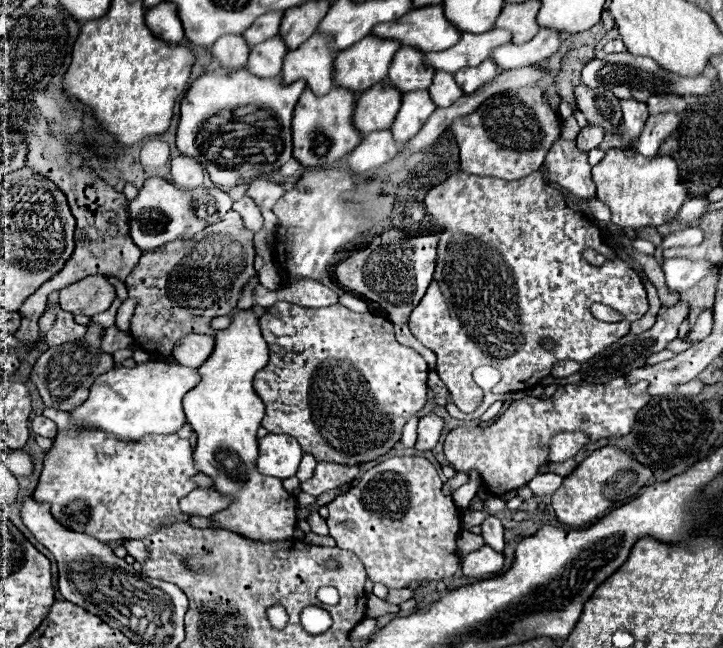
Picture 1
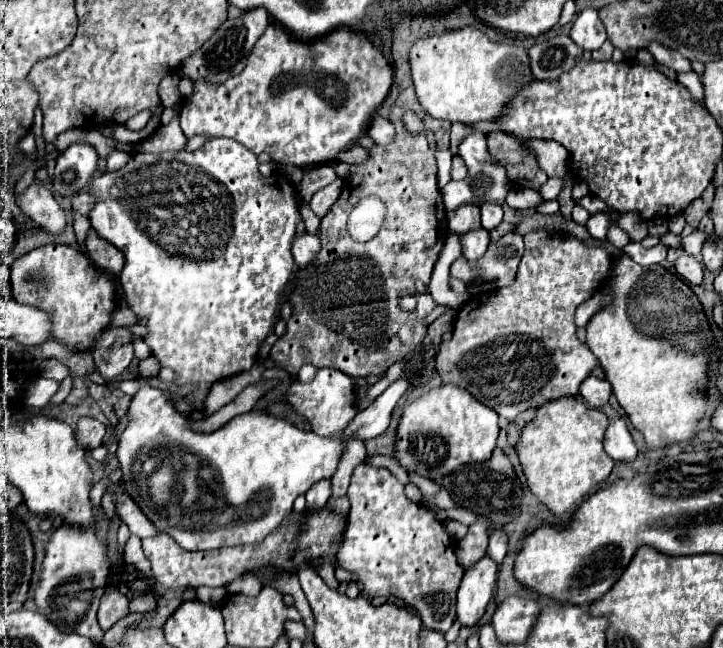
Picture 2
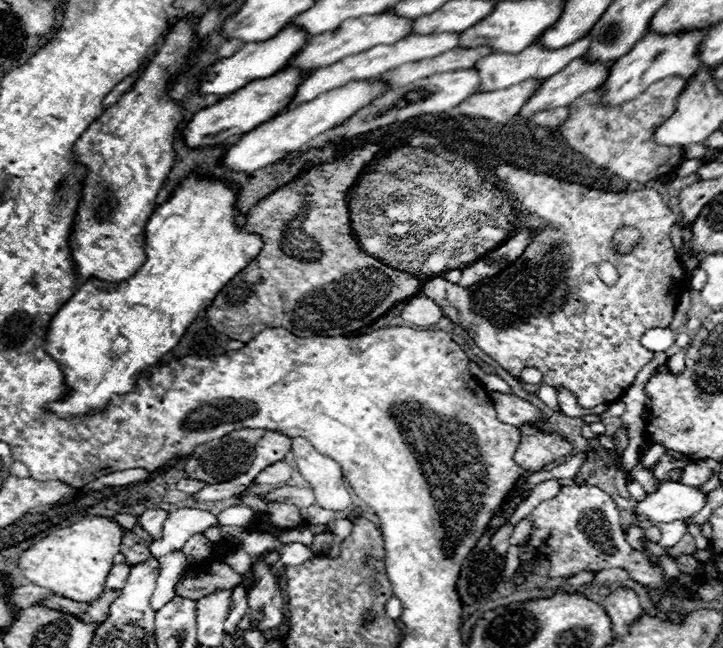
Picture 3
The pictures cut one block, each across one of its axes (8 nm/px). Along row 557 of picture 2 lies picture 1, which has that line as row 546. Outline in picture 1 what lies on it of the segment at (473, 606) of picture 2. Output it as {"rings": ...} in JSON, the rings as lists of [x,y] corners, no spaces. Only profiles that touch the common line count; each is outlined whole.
{"rings":[[[482,546],[476,552],[470,552],[468,556],[462,558],[462,570],[464,576],[474,576],[474,578],[490,578],[500,574],[504,566],[504,556],[490,546]]]}

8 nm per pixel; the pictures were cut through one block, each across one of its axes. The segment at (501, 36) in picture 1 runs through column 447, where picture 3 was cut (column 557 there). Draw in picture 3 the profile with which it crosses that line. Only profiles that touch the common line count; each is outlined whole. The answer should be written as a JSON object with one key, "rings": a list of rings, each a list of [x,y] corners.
{"rings":[[[582,38],[582,42],[574,42],[574,46],[564,46],[562,50],[542,50],[542,46],[532,44],[528,48],[524,48],[518,54],[488,54],[486,58],[482,58],[482,62],[474,64],[474,70],[478,72],[480,84],[476,88],[476,92],[494,92],[494,90],[502,90],[502,88],[510,88],[514,84],[520,84],[524,80],[546,80],[548,76],[560,72],[564,66],[568,66],[572,60],[582,58],[586,54],[590,46],[590,38]]]}

